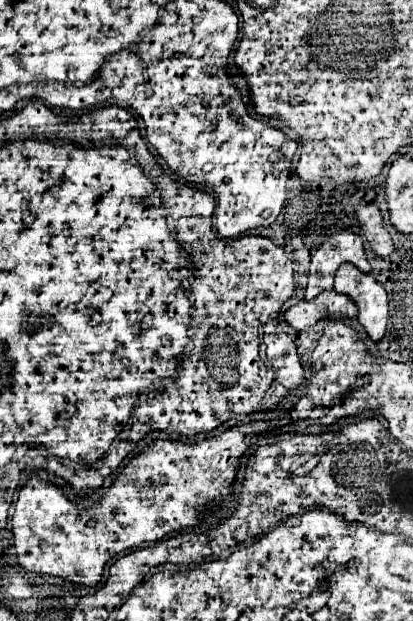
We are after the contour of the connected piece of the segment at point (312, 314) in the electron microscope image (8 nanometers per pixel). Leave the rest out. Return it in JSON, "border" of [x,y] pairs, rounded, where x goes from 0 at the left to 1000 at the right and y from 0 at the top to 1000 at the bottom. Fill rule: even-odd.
{"border":[[[785,467],[755,483],[726,483],[707,496],[688,502],[688,515],[717,528],[736,531],[755,522],[765,522],[775,512],[794,512],[804,506],[833,506],[833,509],[862,509],[867,496],[857,493],[852,480],[838,473],[809,470],[809,467]]]}

